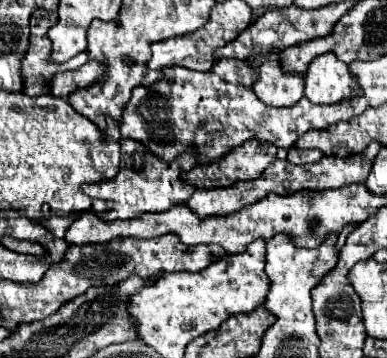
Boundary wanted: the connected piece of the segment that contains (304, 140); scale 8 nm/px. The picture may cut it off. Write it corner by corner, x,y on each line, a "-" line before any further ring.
312,130
296,140
296,148
322,150
326,156
332,154
334,146
336,144
326,136
326,130

